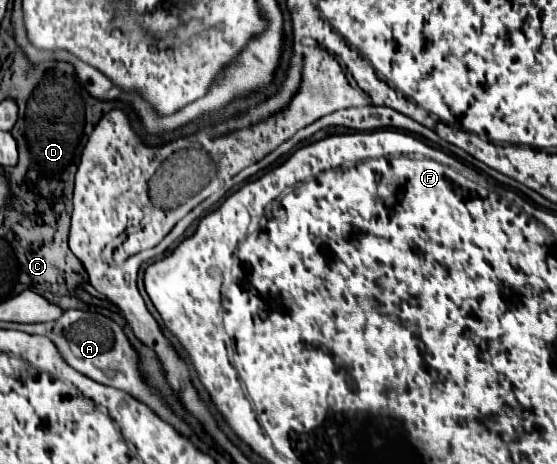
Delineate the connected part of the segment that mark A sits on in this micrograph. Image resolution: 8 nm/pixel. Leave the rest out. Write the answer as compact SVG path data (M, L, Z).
M65 311L55 321L35 323L35 325L19 325L17 329L31 333L31 335L49 337L55 343L61 357L65 359L65 363L71 365L73 369L77 369L79 373L83 373L85 377L129 393L137 401L151 407L163 421L171 423L175 429L189 429L181 419L177 419L173 415L173 411L161 401L161 397L145 385L139 365L137 365L137 353L129 345L123 329L113 319L107 319L107 317L103 317L99 313L91 313L91 311Z

